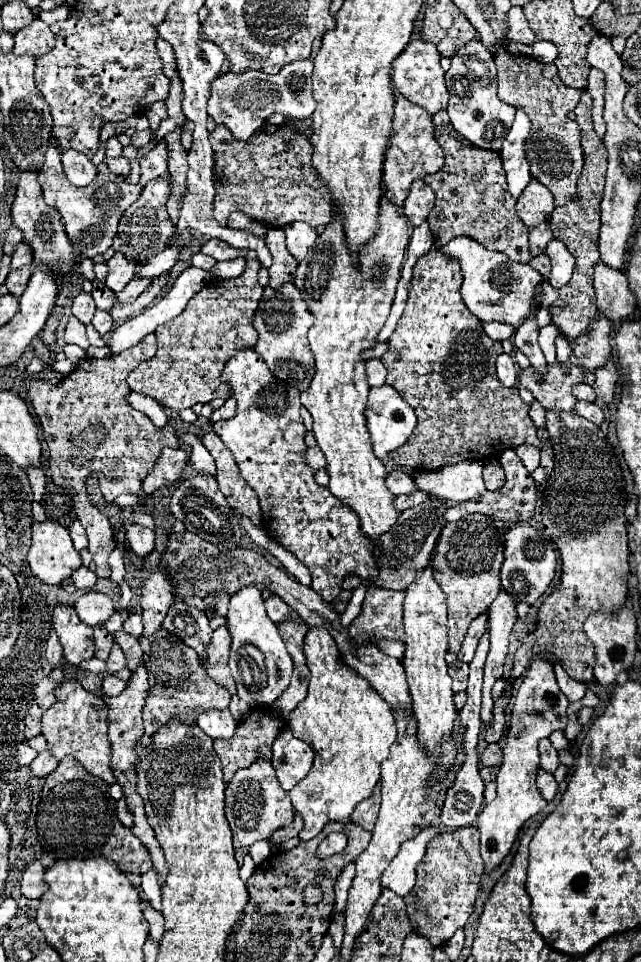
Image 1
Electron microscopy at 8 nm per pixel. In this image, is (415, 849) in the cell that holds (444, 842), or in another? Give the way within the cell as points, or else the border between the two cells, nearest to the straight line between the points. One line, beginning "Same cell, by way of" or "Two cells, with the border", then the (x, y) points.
Two cells, with the border (404, 898), (415, 886), (417, 865), (423, 860), (430, 840), (433, 840), (434, 836), (438, 835), (438, 832)

